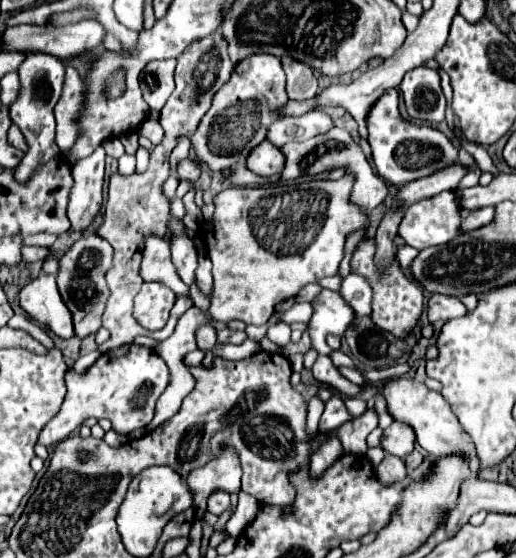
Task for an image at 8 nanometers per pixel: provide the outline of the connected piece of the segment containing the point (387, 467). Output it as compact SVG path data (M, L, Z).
M386 454L384 459L374 470L377 479L384 485L402 481L407 475L404 460L390 454Z

